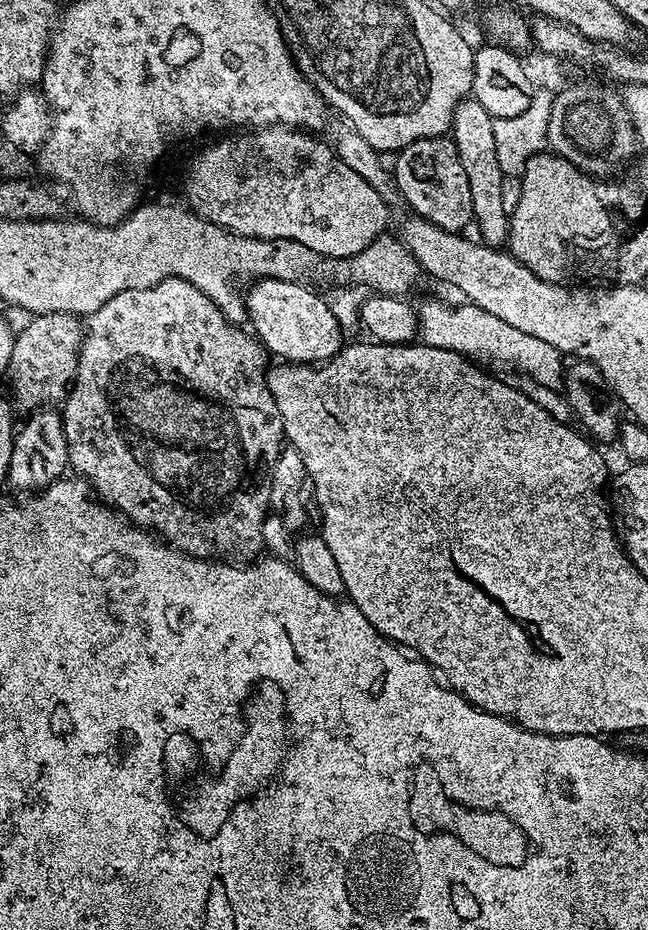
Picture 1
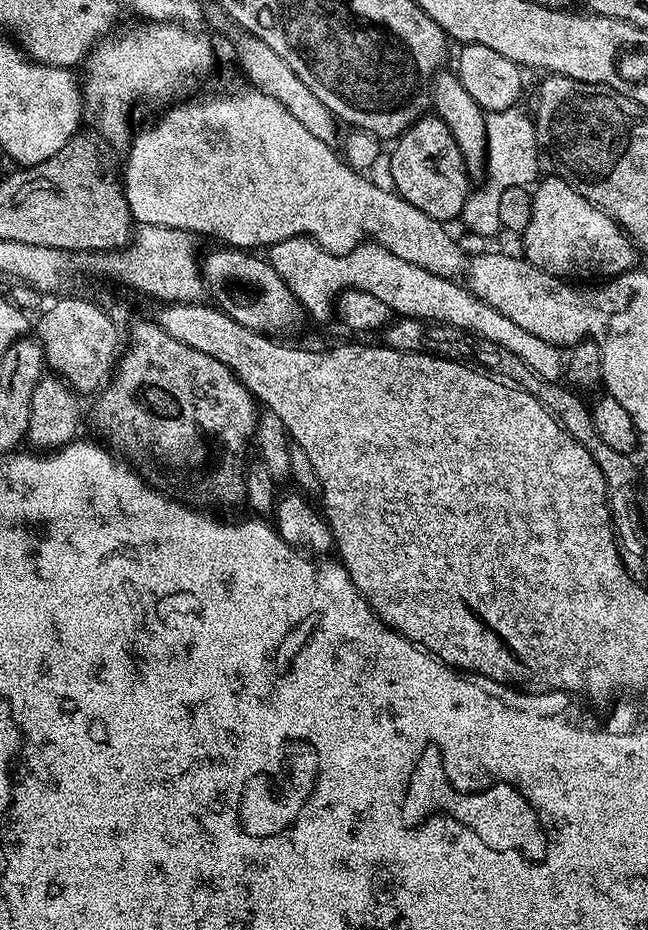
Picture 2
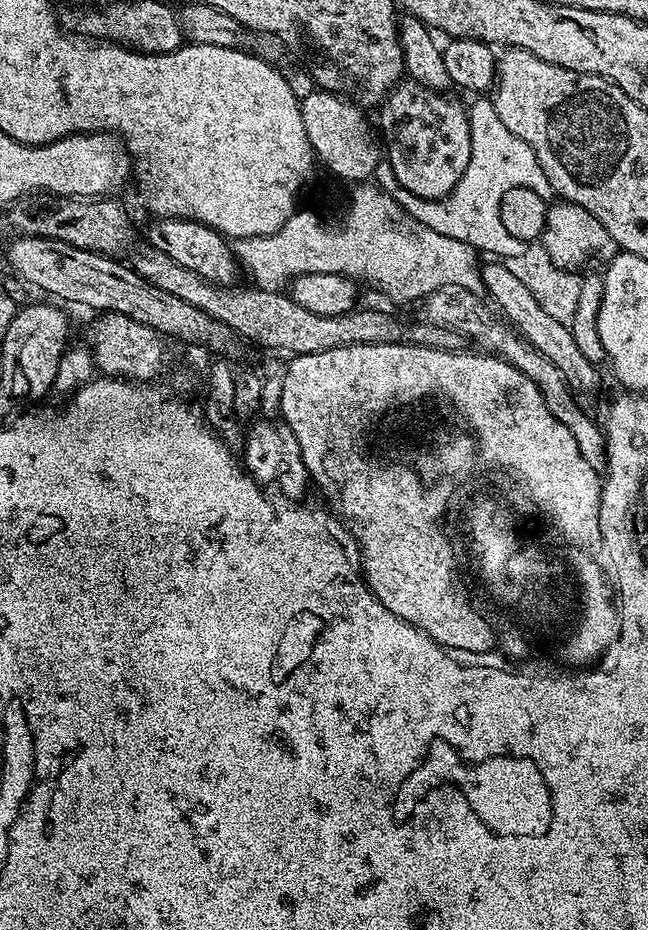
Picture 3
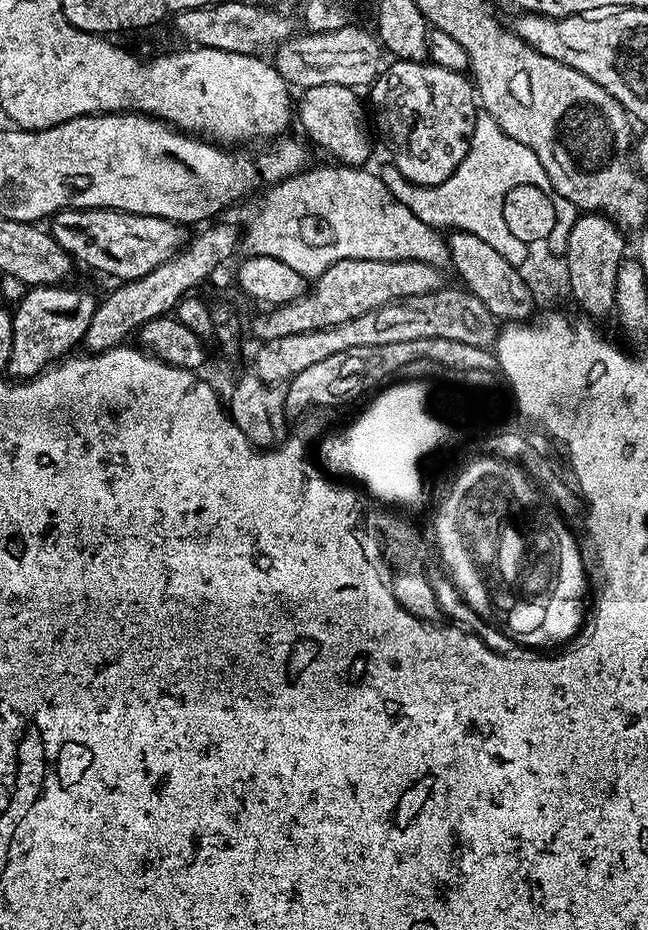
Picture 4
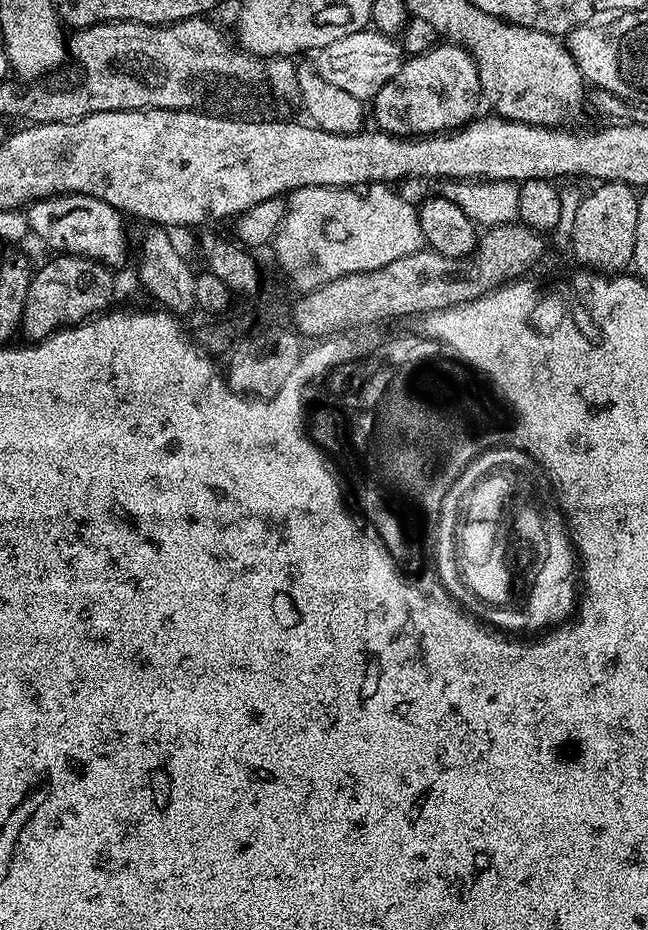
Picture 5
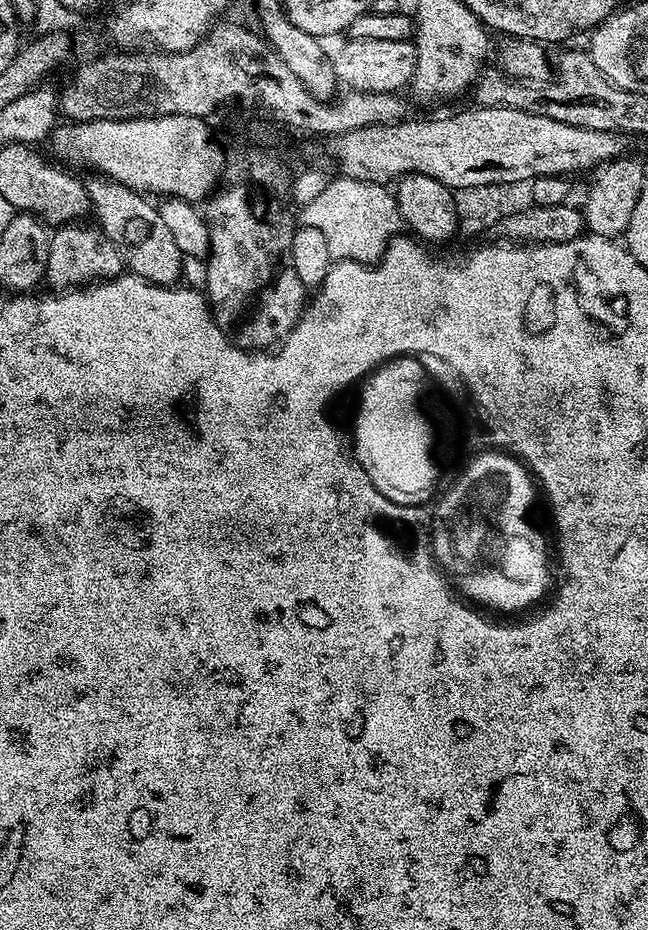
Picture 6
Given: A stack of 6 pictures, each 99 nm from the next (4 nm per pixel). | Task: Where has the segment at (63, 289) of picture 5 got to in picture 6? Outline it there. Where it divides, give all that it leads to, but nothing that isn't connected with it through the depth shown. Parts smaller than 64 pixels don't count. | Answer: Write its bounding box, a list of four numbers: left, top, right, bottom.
[44,222,125,290]

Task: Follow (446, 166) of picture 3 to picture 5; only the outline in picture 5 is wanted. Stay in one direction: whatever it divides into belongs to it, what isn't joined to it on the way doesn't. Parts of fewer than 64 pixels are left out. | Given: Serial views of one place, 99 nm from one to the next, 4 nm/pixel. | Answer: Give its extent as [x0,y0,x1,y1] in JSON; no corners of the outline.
[370,42,482,138]

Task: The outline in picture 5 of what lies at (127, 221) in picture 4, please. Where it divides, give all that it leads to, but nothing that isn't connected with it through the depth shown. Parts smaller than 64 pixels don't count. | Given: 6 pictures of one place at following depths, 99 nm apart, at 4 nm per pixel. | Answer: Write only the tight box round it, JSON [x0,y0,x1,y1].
[26,193,128,268]

